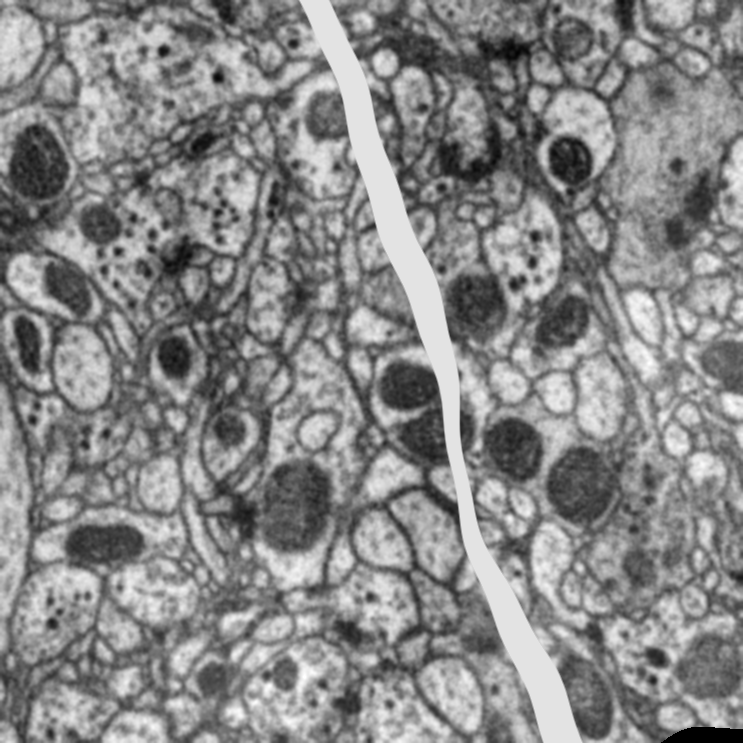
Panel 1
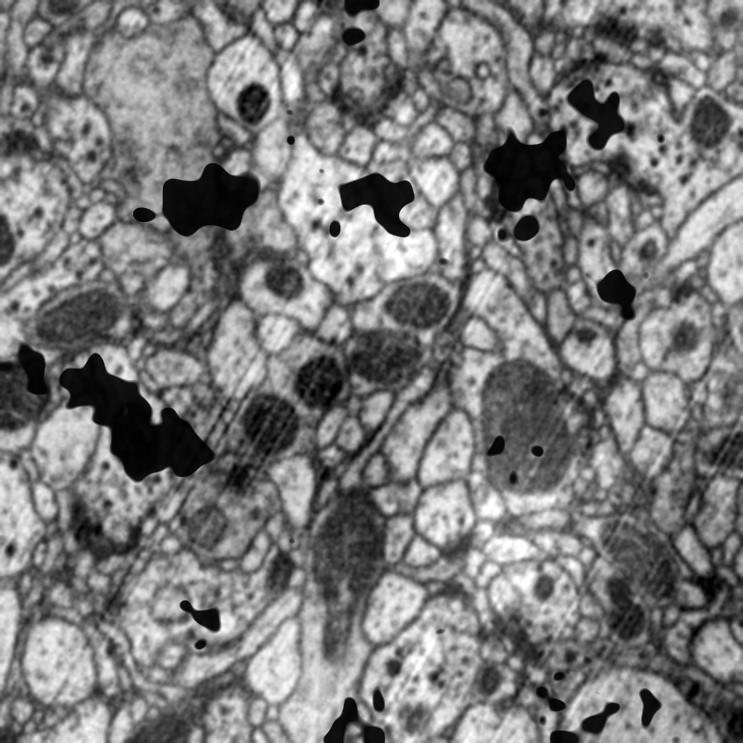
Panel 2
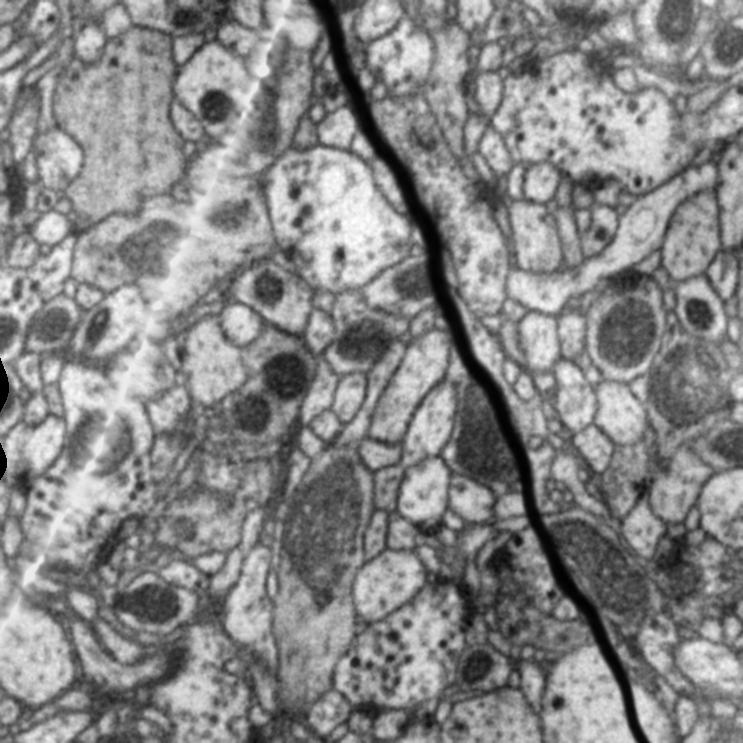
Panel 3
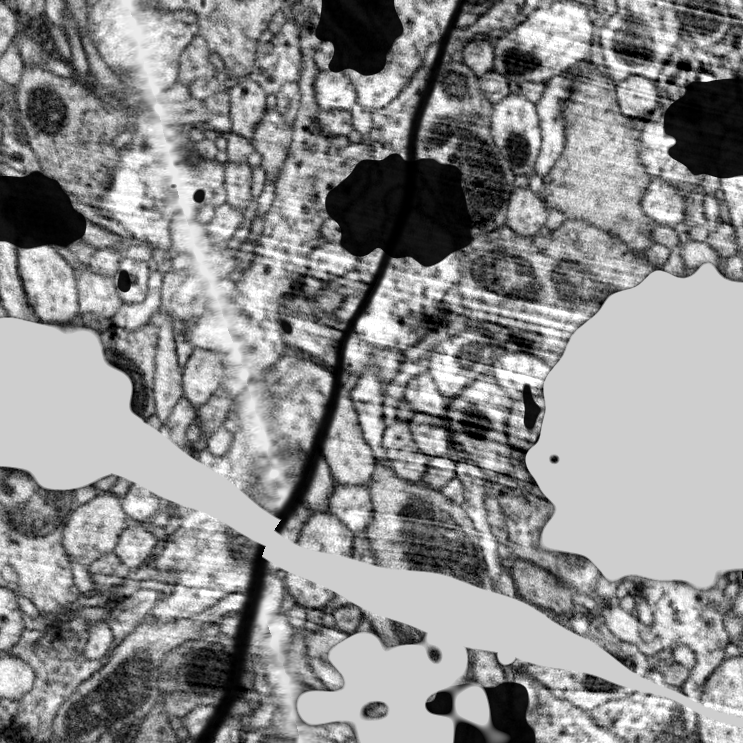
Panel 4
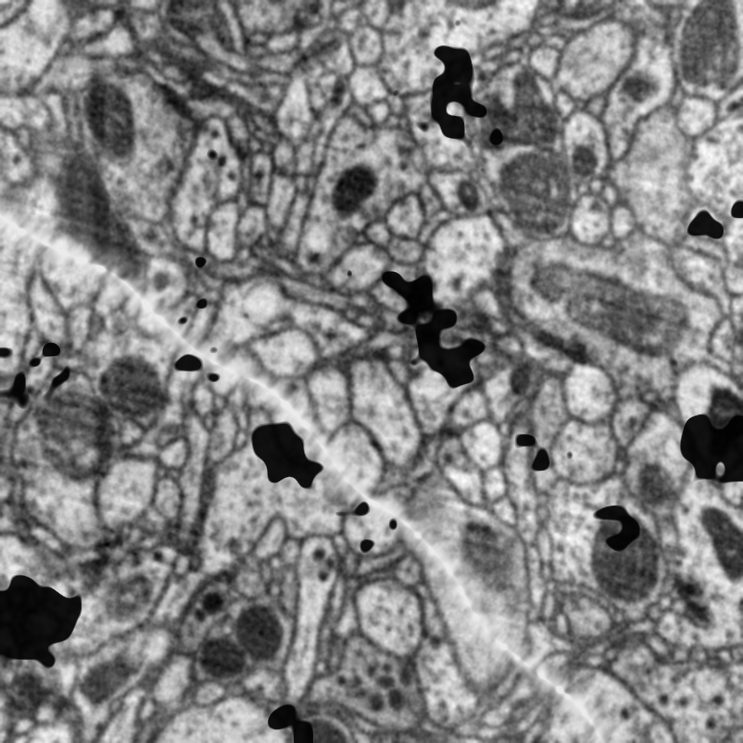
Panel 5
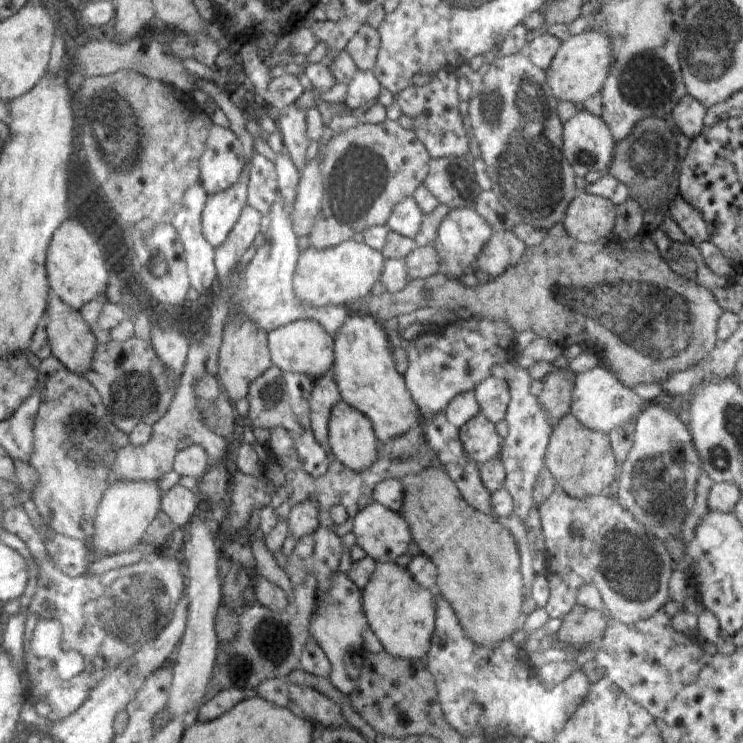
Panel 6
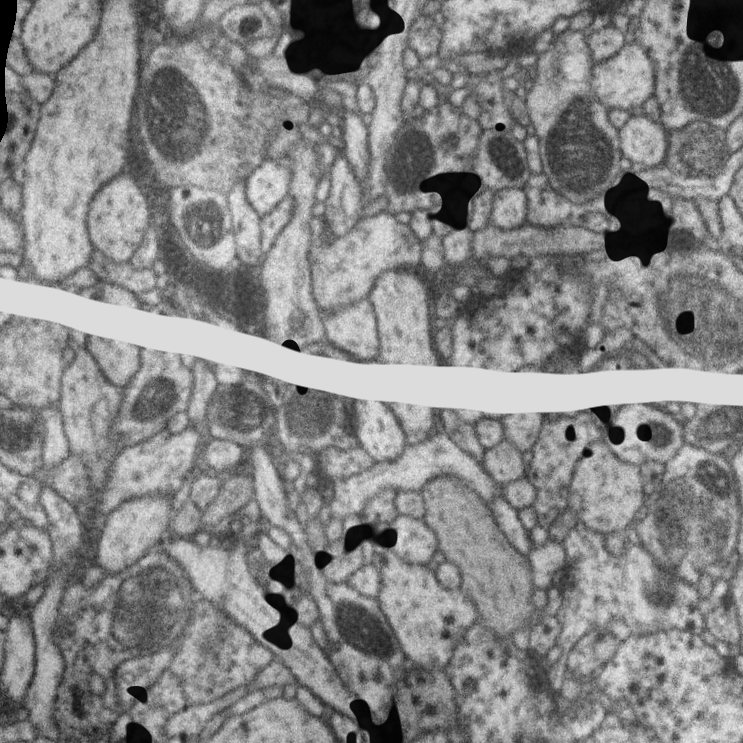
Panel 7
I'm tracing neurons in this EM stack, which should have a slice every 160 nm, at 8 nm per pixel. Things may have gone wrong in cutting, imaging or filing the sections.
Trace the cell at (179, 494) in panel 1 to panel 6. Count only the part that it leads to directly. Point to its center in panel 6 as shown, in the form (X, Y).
(125, 509)

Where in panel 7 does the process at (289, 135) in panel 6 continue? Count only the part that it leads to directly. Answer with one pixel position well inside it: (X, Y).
(353, 134)

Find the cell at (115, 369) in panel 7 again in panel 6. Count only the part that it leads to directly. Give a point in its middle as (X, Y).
(71, 342)

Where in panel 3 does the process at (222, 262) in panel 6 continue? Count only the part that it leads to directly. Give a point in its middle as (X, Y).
(492, 146)

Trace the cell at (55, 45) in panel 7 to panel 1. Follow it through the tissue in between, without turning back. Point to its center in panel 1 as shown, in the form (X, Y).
(18, 41)

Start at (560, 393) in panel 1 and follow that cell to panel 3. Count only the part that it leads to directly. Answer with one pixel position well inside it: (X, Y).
(242, 325)

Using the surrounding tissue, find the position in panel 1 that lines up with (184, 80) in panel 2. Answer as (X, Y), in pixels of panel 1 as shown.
(648, 134)

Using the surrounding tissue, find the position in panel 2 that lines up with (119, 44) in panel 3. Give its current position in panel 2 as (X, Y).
(150, 38)

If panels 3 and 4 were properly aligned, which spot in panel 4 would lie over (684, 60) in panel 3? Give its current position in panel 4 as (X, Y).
(30, 135)

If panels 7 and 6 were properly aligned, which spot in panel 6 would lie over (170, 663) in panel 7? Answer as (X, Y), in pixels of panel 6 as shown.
(159, 664)

